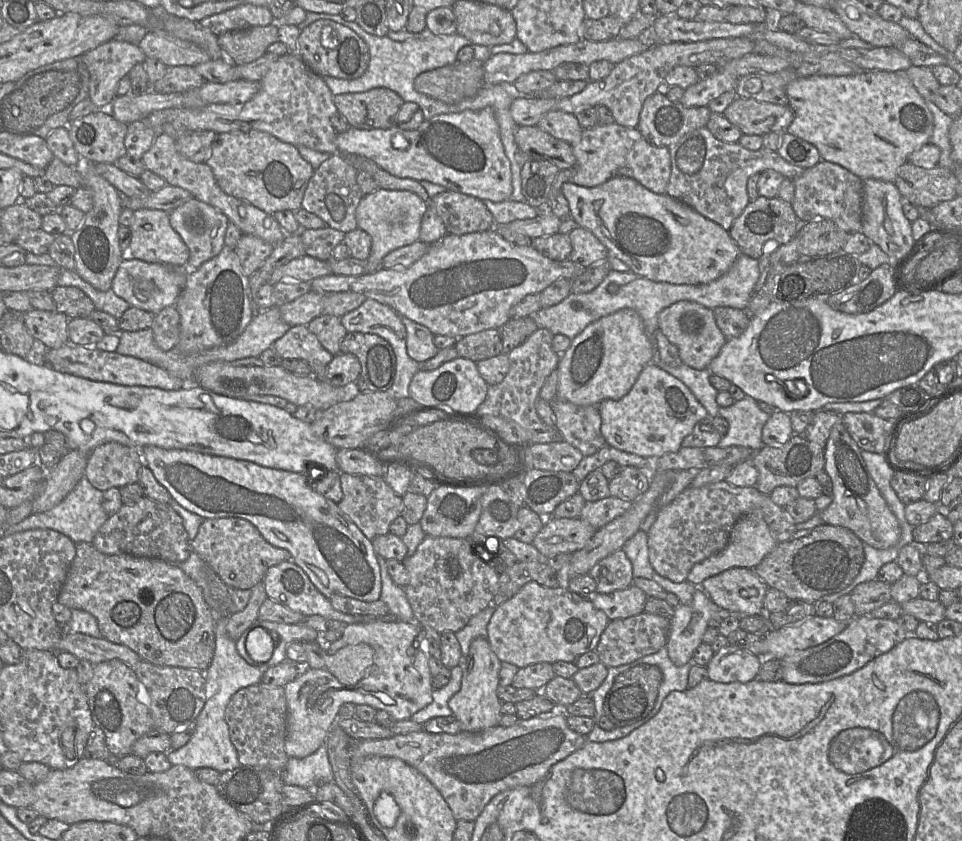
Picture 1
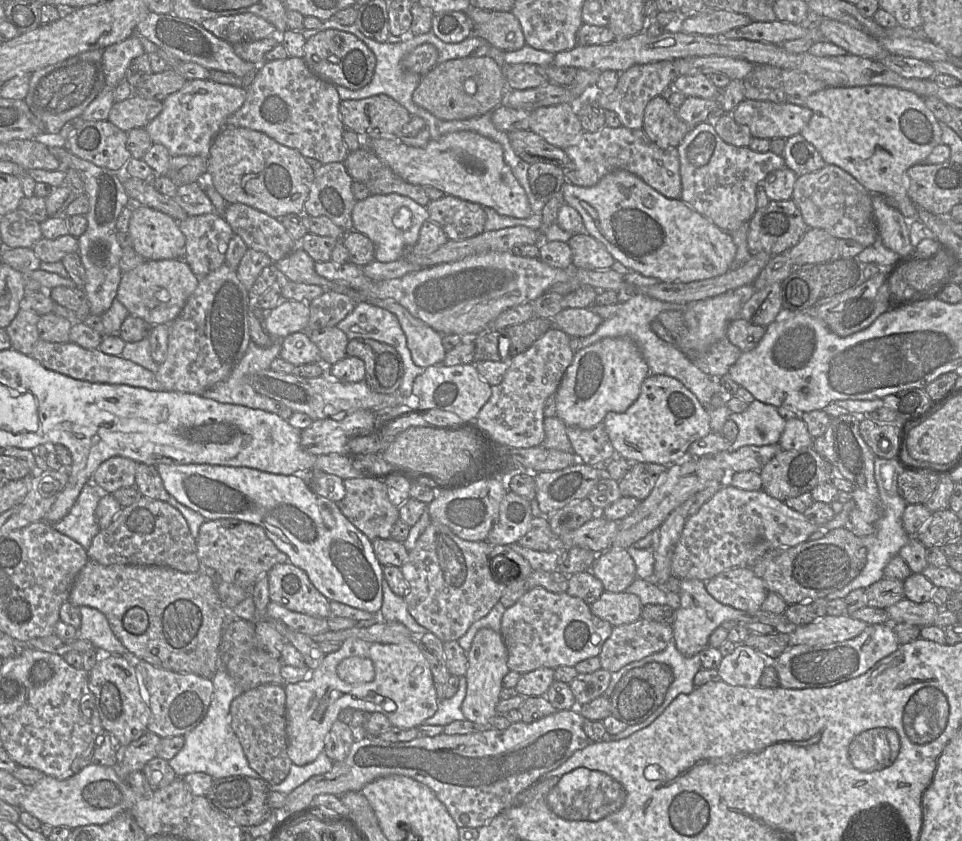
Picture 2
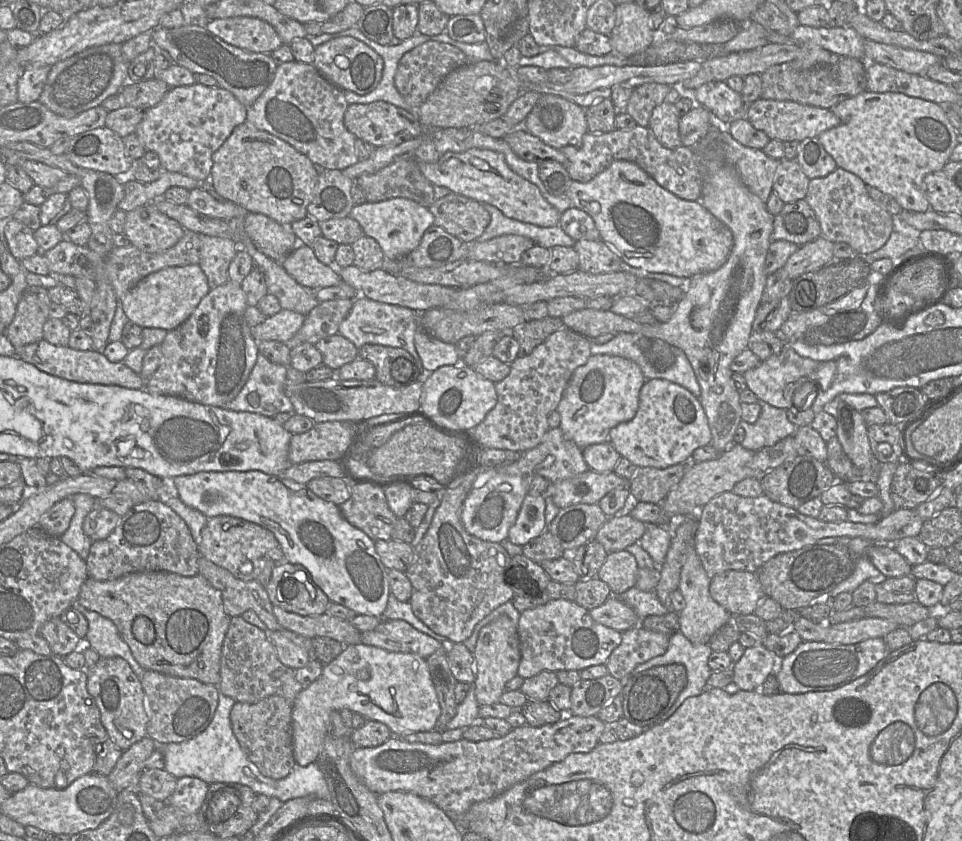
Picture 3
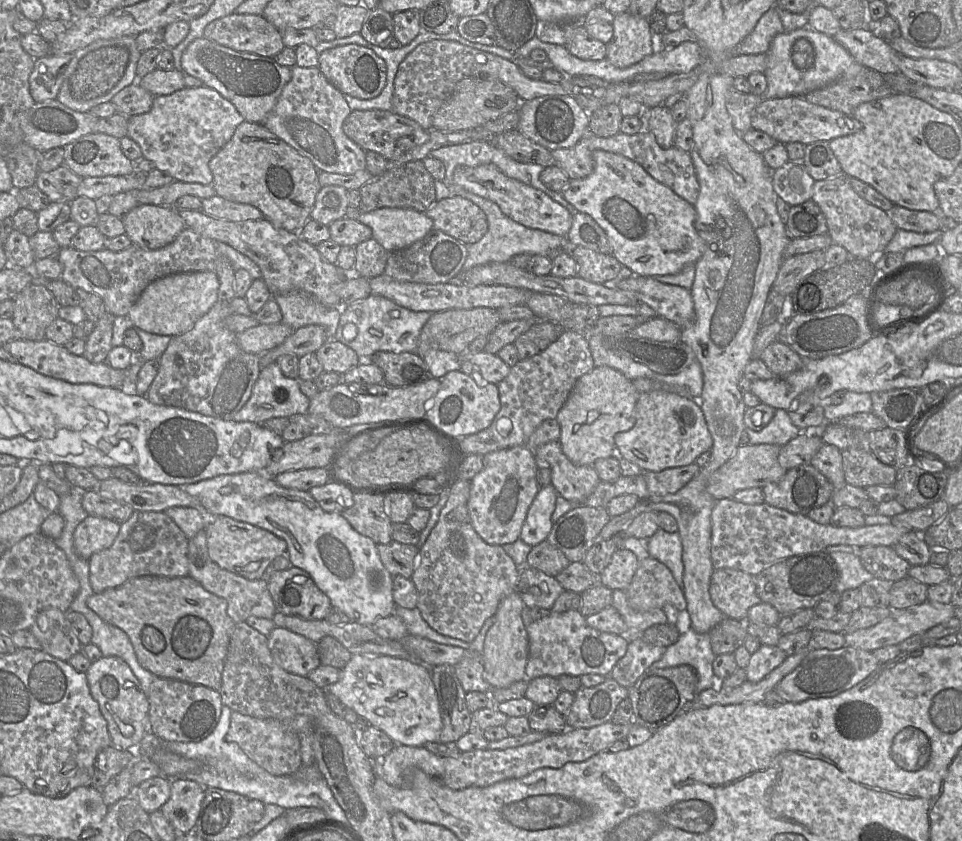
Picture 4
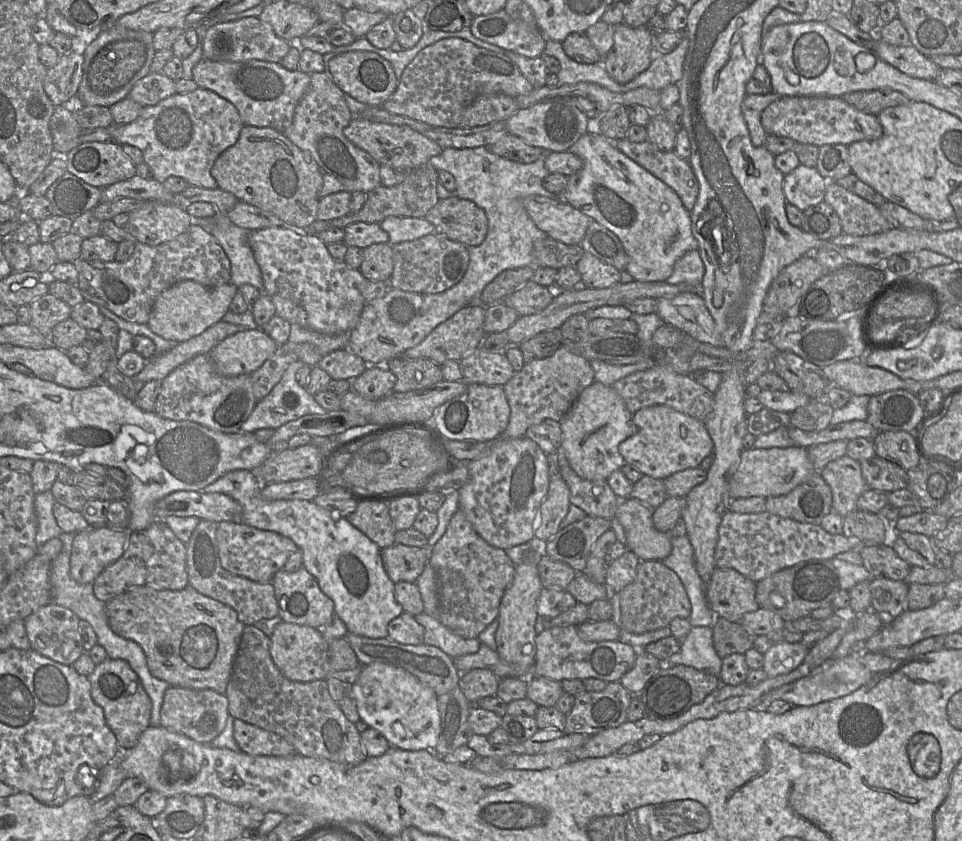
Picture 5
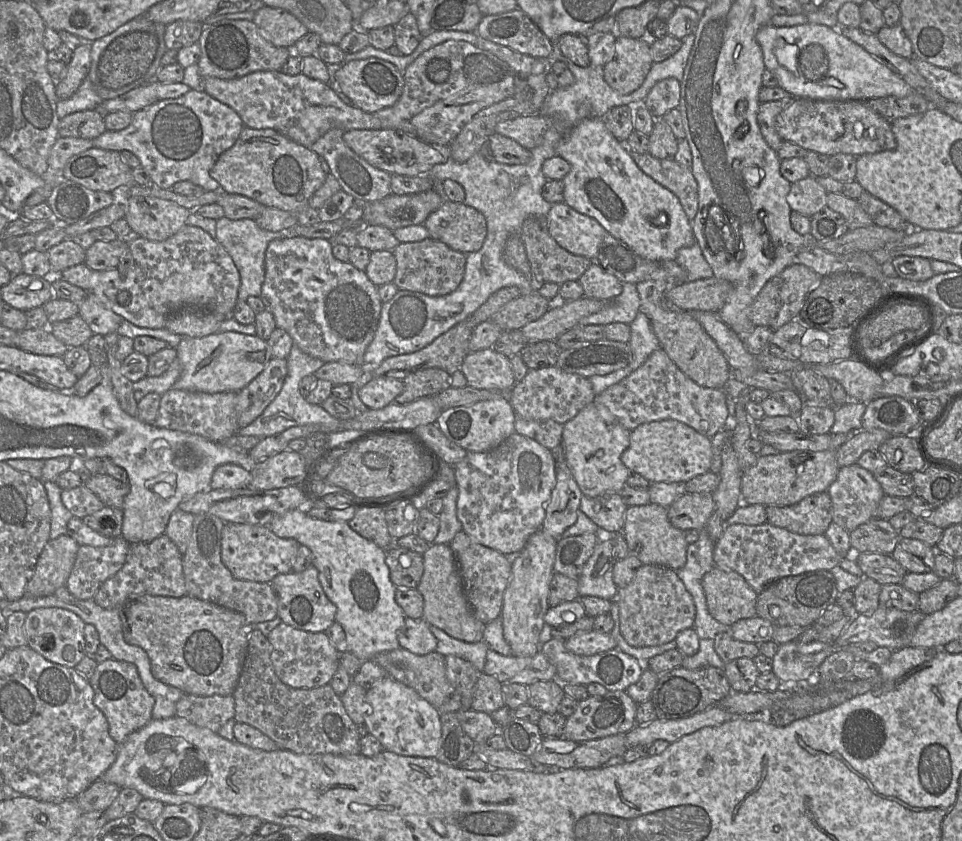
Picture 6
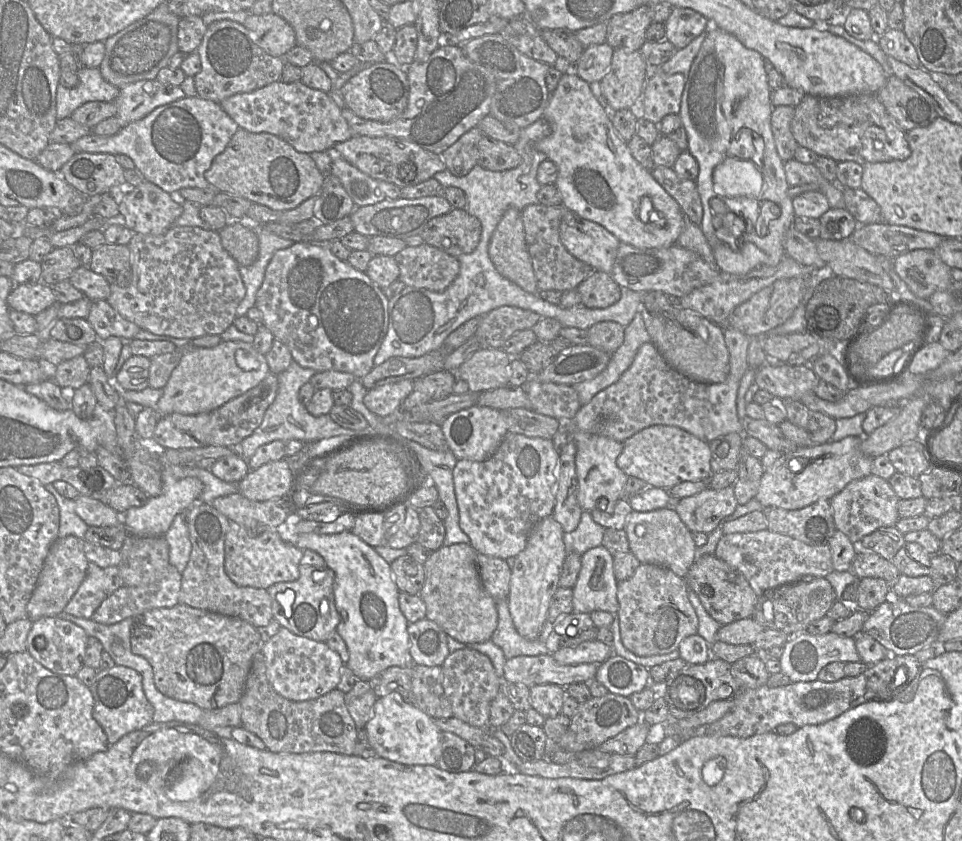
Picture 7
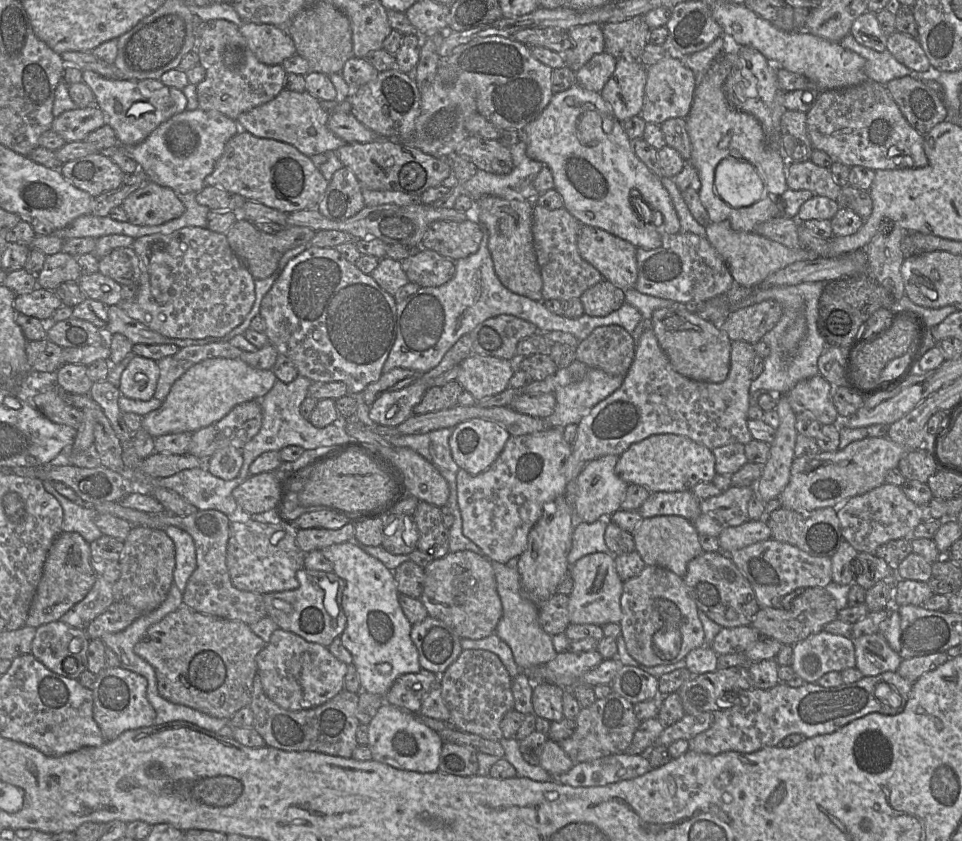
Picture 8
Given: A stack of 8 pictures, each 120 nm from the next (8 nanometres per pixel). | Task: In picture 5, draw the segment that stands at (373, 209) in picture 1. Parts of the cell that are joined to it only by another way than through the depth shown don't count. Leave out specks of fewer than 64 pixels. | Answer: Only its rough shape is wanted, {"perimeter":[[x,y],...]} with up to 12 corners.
{"perimeter":[[389,216],[379,223],[391,245],[435,232],[425,218]]}

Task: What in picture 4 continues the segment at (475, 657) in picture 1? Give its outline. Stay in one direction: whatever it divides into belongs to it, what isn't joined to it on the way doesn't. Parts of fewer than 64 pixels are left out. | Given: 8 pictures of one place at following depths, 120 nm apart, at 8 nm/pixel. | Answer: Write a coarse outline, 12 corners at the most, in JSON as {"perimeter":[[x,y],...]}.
{"perimeter":[[517,591],[499,604],[480,659],[491,688],[525,679],[529,641]]}

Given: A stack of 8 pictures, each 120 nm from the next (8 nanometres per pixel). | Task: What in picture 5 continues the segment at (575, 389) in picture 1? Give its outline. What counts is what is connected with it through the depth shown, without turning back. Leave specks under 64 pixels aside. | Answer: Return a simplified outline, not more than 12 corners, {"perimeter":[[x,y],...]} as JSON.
{"perimeter":[[595,381],[559,421],[579,477],[607,480],[637,432],[624,400]]}

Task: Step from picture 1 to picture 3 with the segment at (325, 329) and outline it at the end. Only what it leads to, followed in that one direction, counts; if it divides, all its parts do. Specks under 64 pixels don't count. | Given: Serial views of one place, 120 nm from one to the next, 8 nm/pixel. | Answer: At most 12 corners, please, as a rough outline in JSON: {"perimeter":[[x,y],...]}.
{"perimeter":[[339,333],[315,347],[334,371],[359,357],[358,348]]}

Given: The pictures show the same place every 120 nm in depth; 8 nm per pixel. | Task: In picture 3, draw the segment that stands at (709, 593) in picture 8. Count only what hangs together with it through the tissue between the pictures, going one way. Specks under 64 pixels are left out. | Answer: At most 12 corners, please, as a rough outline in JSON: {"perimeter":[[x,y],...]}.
{"perimeter":[[756,572],[711,578],[712,598],[733,616],[766,597]]}

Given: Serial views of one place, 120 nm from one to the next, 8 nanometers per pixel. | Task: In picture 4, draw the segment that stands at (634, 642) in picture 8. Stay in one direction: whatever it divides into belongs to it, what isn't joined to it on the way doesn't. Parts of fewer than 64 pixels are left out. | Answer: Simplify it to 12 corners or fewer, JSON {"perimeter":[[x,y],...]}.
{"perimeter":[[639,561],[625,593],[640,612],[687,608],[670,569]]}

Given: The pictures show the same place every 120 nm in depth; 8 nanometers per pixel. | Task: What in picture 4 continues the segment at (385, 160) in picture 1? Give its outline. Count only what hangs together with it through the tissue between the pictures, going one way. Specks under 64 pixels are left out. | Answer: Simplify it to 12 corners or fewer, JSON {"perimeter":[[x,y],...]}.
{"perimeter":[[494,164],[460,165],[453,182],[527,228],[564,237],[572,216]]}

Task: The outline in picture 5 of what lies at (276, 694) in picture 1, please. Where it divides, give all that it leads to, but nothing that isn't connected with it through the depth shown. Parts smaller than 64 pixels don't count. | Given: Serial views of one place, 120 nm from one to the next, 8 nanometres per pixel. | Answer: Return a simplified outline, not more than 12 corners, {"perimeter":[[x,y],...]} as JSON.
{"perimeter":[[237,718],[233,737],[249,755],[289,756],[282,736]]}

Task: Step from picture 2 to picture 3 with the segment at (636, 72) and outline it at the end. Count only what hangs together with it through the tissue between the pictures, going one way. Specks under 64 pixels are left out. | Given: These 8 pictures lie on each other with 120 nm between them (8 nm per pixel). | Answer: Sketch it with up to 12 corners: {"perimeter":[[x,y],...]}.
{"perimeter":[[646,83],[633,88],[626,113],[648,127],[653,109],[670,86]]}

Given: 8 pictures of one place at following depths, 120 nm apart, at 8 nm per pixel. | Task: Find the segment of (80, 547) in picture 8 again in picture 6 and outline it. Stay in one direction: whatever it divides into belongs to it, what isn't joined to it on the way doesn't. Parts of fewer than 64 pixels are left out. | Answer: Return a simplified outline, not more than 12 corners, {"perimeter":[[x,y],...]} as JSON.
{"perimeter":[[49,540],[25,595],[44,597],[66,586],[79,545]]}

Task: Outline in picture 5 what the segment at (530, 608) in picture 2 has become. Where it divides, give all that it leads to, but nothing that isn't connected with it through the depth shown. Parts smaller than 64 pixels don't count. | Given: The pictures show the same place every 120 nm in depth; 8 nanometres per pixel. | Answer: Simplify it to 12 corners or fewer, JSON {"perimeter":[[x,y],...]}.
{"perimeter":[[578,626],[536,636],[533,674],[620,682],[638,649]]}

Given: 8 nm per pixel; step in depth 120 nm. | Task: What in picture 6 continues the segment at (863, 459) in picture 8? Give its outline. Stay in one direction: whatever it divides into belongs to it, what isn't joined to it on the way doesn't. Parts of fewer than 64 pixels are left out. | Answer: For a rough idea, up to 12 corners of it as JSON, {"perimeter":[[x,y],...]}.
{"perimeter":[[835,450],[758,456],[741,502],[789,506],[827,491]]}

